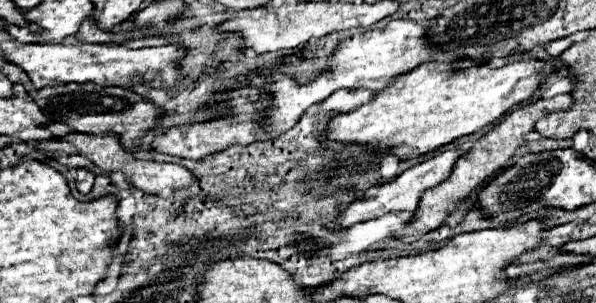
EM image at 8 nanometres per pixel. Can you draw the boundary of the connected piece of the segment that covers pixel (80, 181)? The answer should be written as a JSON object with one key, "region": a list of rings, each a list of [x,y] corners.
{"region":[[[78,170],[76,188],[78,188],[82,194],[88,194],[88,192],[92,190],[92,184],[94,184],[94,174],[90,174],[88,170]]]}

